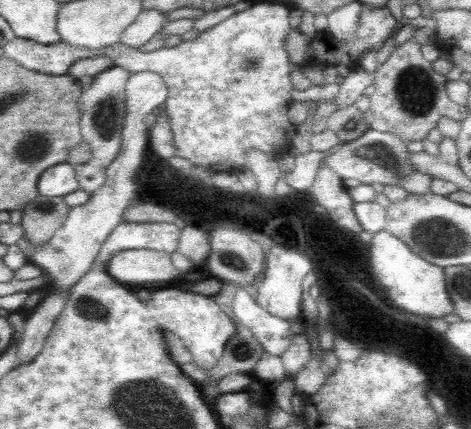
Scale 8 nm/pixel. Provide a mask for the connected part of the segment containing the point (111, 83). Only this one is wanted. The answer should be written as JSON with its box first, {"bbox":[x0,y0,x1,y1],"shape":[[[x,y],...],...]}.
{"bbox":[78,66,130,166],"shape":[[[112,66],[93,78],[92,84],[83,90],[78,100],[81,110],[82,140],[90,145],[92,156],[98,158],[103,166],[108,166],[120,152],[124,118],[126,116],[125,86],[130,72],[120,66]]]}

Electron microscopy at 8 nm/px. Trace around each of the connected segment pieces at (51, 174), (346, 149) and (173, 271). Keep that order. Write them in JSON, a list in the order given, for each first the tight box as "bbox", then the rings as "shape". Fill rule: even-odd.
[{"bbox":[37,161,79,196],"shape":[[[68,161],[48,167],[37,185],[40,196],[66,196],[79,189],[74,167]]]},{"bbox":[325,128,416,186],"shape":[[[370,128],[362,136],[350,142],[340,143],[335,151],[328,155],[325,165],[331,168],[341,179],[354,178],[362,184],[380,182],[384,186],[399,186],[401,177],[416,171],[408,160],[409,150],[398,136],[389,132],[380,132]]]},{"bbox":[106,249,193,282],"shape":[[[148,249],[122,250],[108,262],[106,271],[120,282],[172,282],[193,271],[177,270],[172,263],[171,253]]]}]

